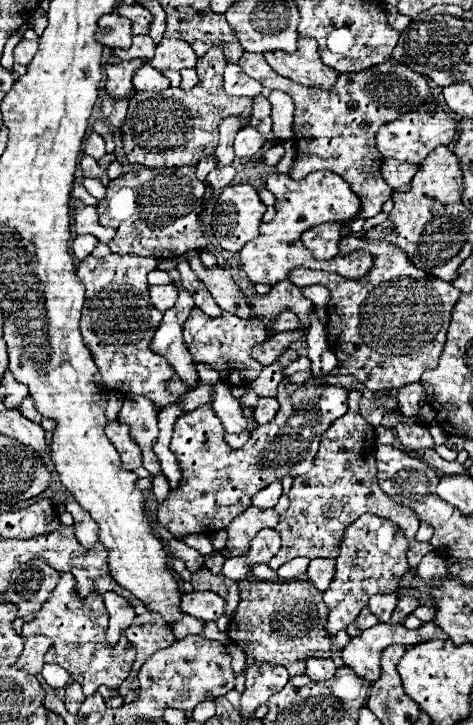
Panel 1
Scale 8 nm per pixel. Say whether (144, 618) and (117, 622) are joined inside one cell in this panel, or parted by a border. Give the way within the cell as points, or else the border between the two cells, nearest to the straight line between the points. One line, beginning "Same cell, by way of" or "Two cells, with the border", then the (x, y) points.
Two cells, with the border (102, 595), (110, 591), (116, 592), (123, 596), (134, 608), (135, 619), (125, 630), (124, 635)

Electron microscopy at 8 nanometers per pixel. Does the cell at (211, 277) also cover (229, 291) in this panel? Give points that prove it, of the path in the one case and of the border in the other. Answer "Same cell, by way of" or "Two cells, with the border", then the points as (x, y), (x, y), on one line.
Same cell, by way of (221, 281)

